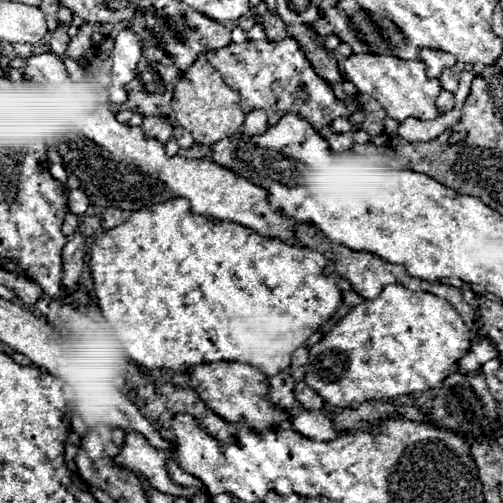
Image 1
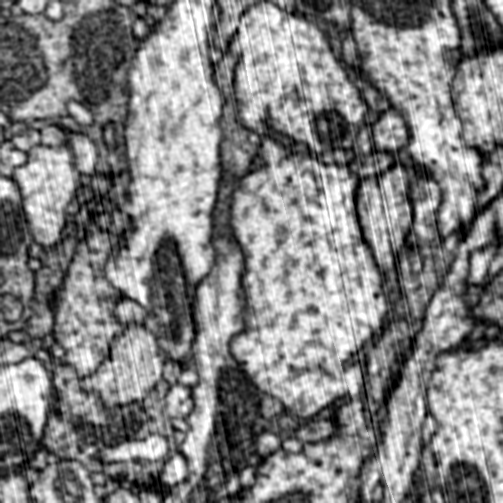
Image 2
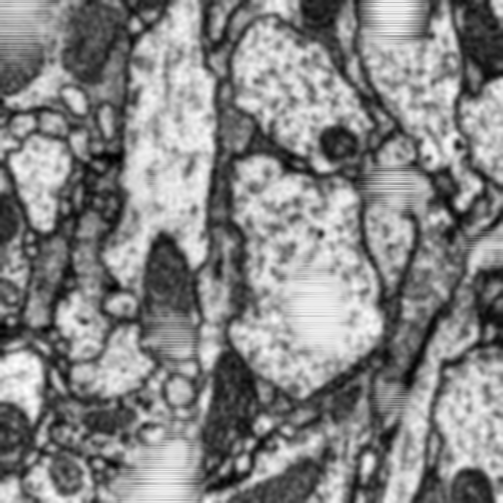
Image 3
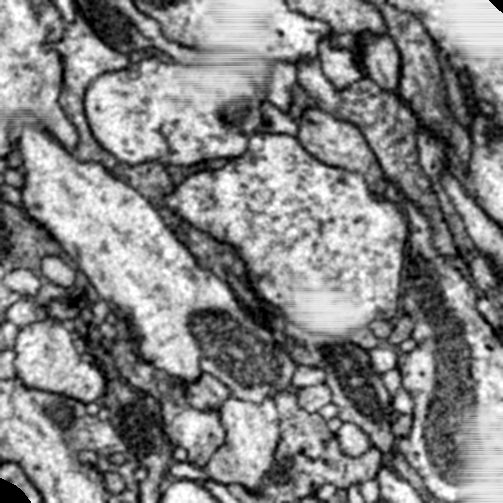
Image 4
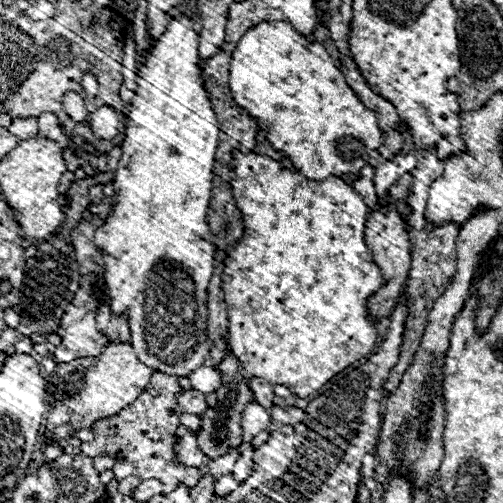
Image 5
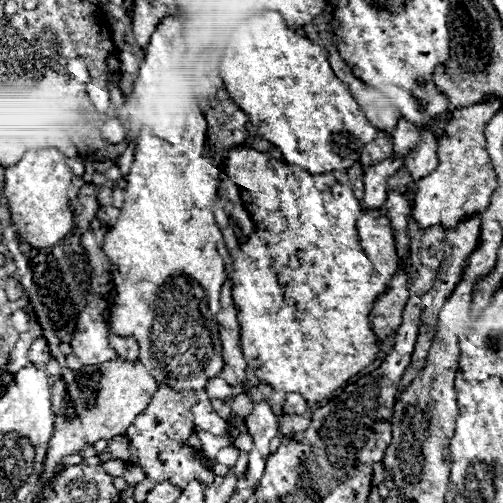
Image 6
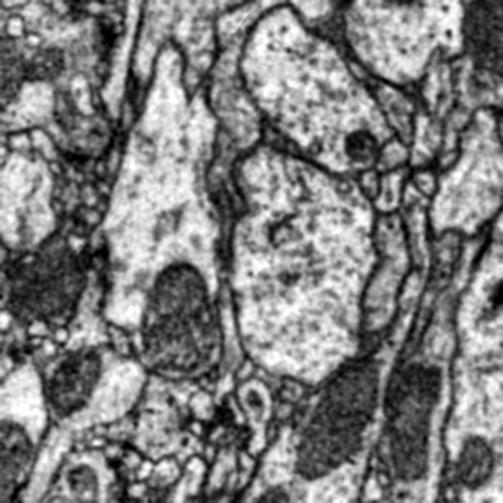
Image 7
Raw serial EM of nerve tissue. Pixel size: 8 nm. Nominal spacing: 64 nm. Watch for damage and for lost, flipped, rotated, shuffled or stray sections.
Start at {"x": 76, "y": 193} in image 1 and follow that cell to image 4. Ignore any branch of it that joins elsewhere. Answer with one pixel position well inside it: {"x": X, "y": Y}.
{"x": 386, "y": 359}

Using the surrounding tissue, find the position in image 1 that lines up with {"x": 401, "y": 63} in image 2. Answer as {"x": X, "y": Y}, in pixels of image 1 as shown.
{"x": 363, "y": 456}

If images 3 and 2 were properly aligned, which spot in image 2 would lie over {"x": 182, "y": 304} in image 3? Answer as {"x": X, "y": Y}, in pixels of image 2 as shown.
{"x": 186, "y": 318}

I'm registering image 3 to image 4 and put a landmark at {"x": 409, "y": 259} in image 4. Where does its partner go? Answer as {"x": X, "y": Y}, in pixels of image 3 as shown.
{"x": 352, "y": 373}

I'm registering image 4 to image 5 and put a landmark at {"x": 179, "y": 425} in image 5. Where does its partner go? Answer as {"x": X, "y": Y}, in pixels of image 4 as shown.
{"x": 331, "y": 422}

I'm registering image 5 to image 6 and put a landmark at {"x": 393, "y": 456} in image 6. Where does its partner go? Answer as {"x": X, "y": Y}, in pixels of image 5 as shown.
{"x": 383, "y": 449}

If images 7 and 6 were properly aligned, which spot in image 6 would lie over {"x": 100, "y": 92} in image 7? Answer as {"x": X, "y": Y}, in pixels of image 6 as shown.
{"x": 96, "y": 76}

